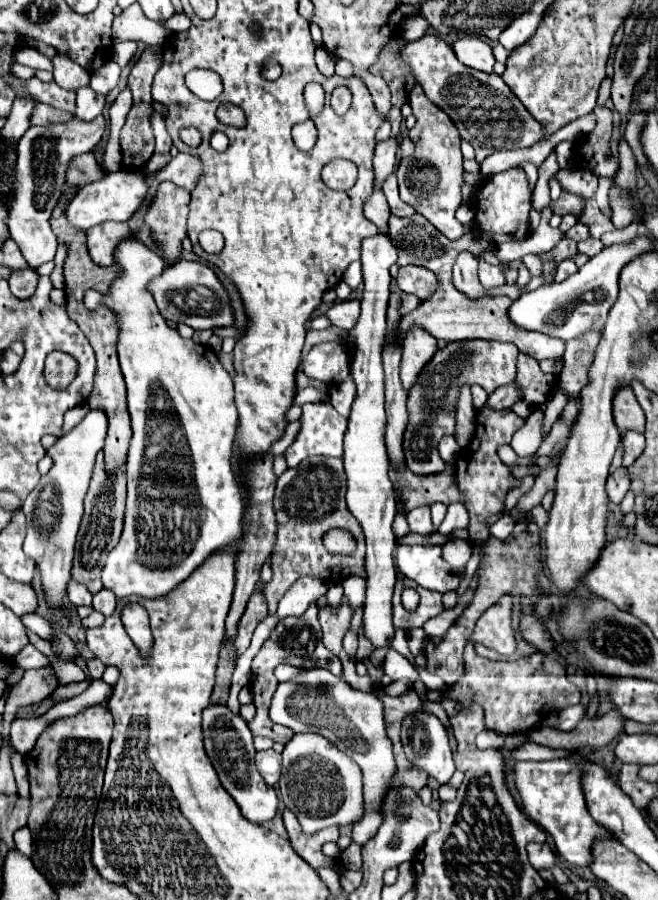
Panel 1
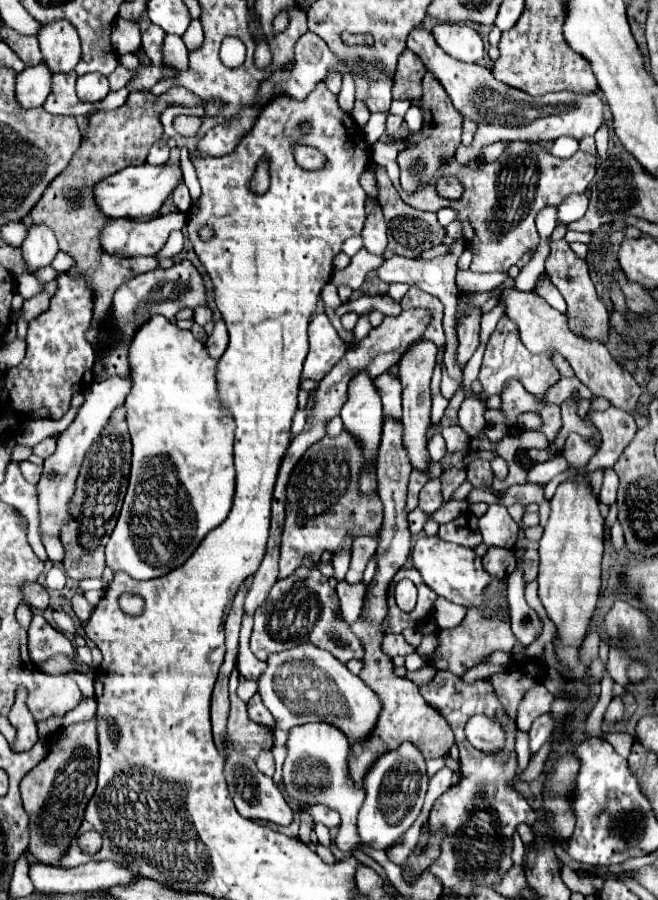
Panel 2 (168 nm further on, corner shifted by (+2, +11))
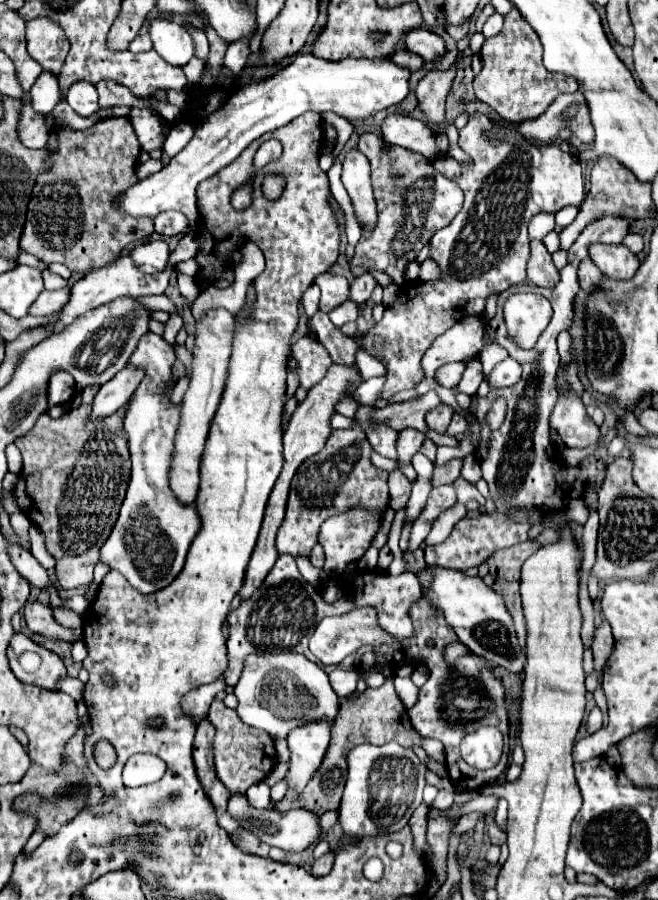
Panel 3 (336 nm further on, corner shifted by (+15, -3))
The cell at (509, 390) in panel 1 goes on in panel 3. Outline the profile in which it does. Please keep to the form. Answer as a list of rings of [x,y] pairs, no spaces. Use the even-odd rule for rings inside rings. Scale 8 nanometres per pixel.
[[[455,458],[451,462],[447,462],[443,468],[435,468],[433,474],[433,486],[441,486],[441,484],[453,484],[459,478],[459,470],[463,466],[461,458]]]

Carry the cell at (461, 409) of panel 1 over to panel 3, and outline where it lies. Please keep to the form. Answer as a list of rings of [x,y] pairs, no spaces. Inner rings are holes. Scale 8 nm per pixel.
[[[363,274],[359,278],[353,280],[351,284],[351,300],[357,302],[357,304],[365,304],[373,292],[373,288],[377,286],[377,280],[371,276],[371,274]]]

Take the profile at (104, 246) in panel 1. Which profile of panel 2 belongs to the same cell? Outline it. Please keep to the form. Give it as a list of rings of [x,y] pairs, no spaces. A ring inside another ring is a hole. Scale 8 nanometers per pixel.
[[[166,214],[160,218],[152,218],[148,222],[144,220],[130,220],[130,218],[116,218],[110,220],[104,230],[102,230],[102,246],[108,254],[116,254],[116,256],[156,256],[172,230],[182,230],[182,226],[186,224],[186,216],[184,214]]]

